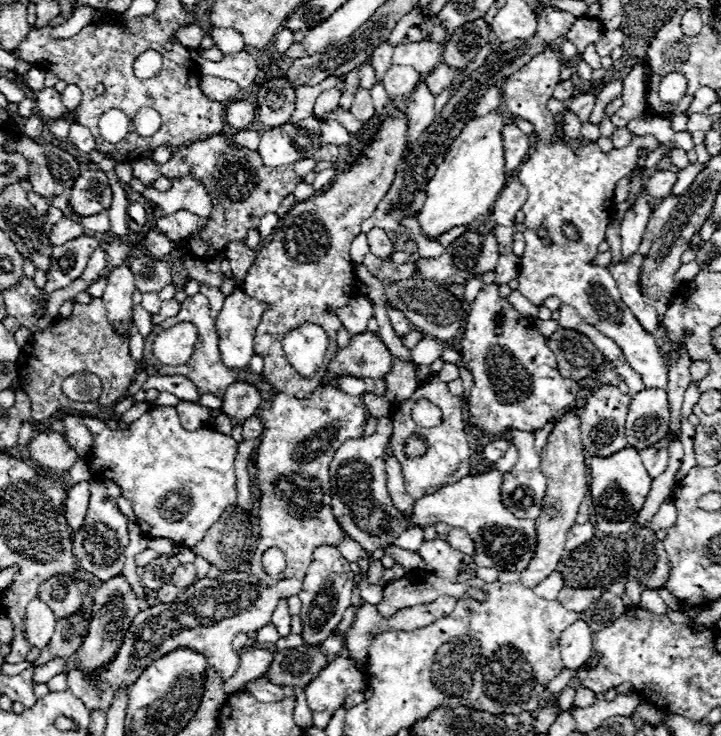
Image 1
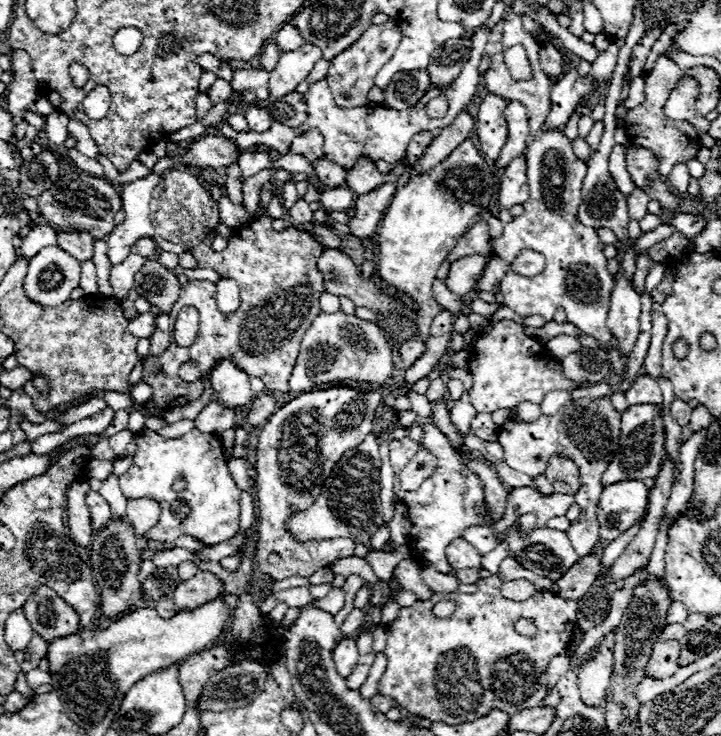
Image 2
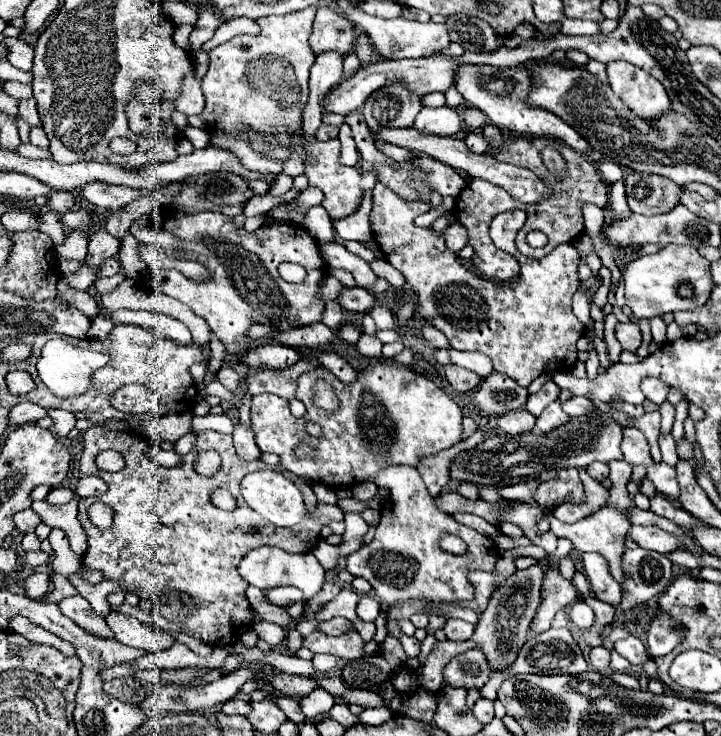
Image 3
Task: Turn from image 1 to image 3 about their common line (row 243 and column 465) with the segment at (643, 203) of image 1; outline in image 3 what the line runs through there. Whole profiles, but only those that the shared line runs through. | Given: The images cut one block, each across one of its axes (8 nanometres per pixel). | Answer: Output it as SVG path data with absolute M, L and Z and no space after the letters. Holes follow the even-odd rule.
M446 620L444 632L446 632L448 640L460 640L462 642L474 634L474 626L464 622L464 620Z

